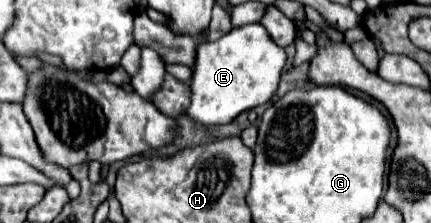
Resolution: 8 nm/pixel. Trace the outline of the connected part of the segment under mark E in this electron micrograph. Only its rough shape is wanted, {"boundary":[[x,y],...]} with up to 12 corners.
{"boundary":[[261,24],[201,44],[185,116],[205,128],[267,104],[285,50]]}

